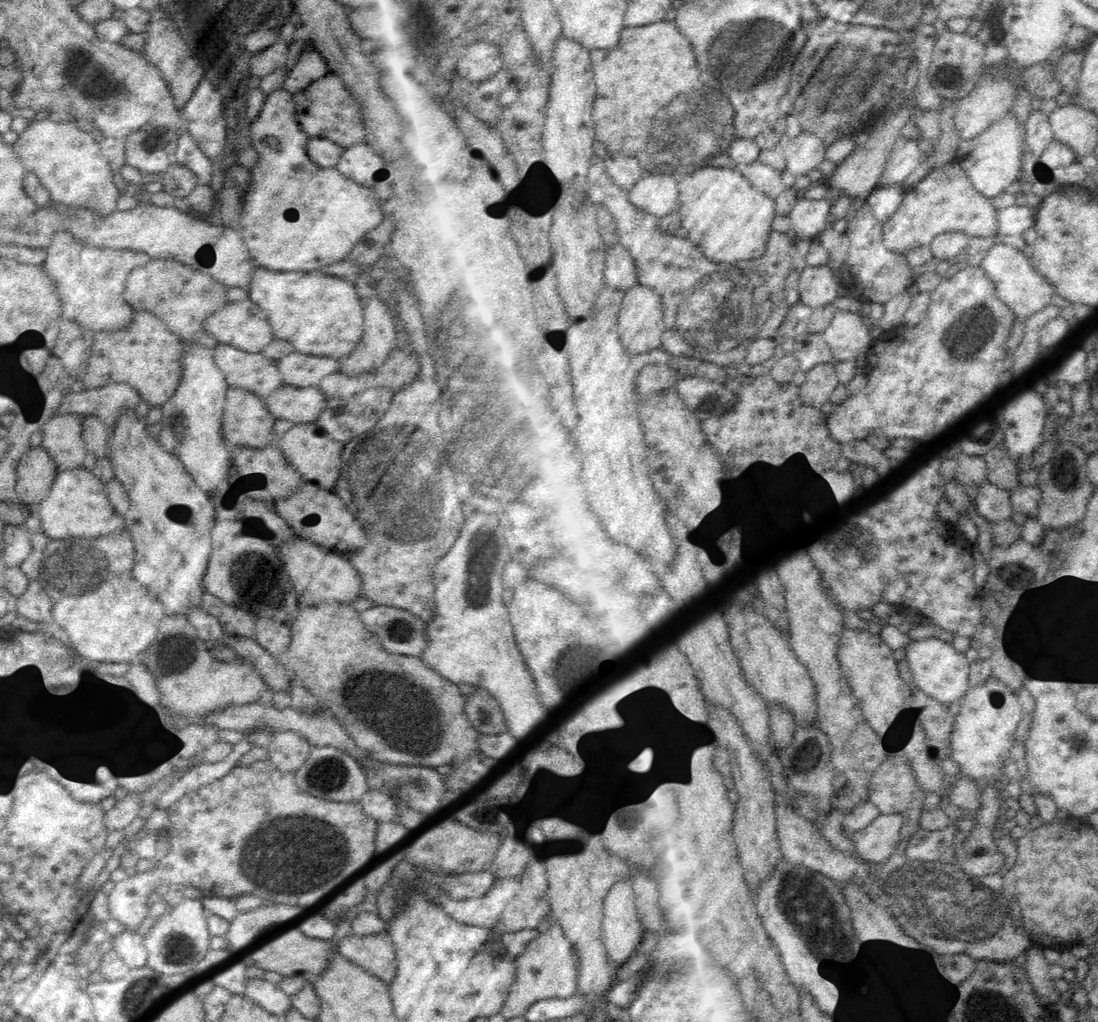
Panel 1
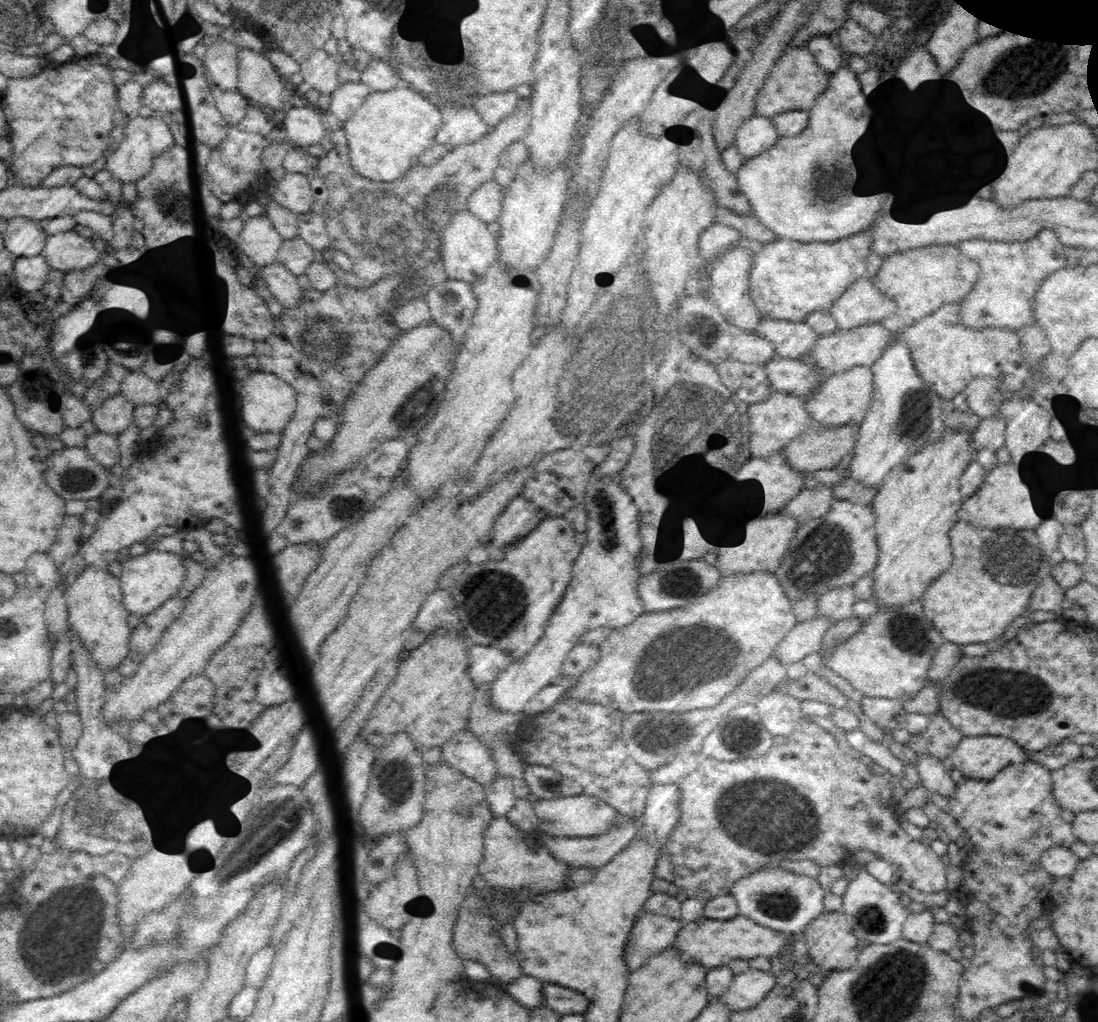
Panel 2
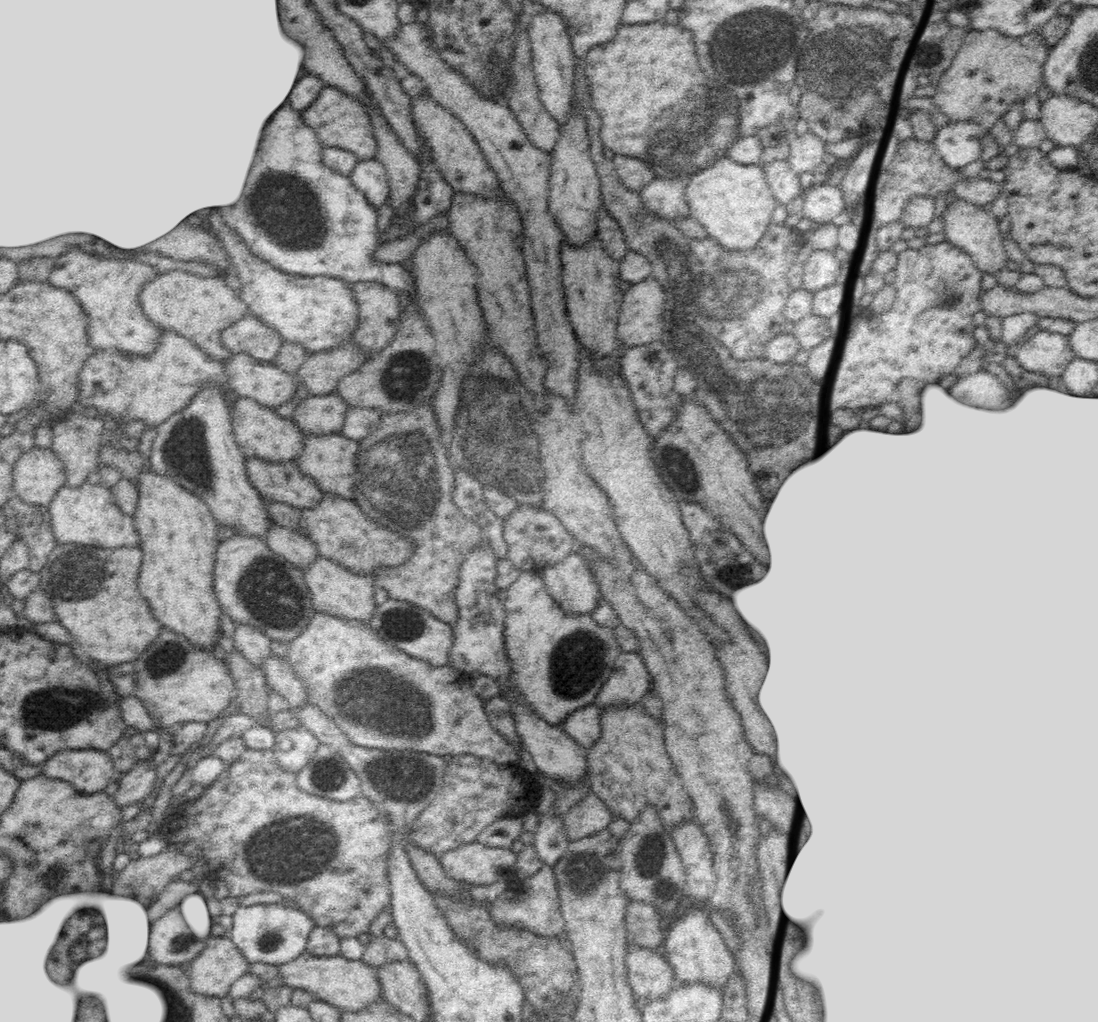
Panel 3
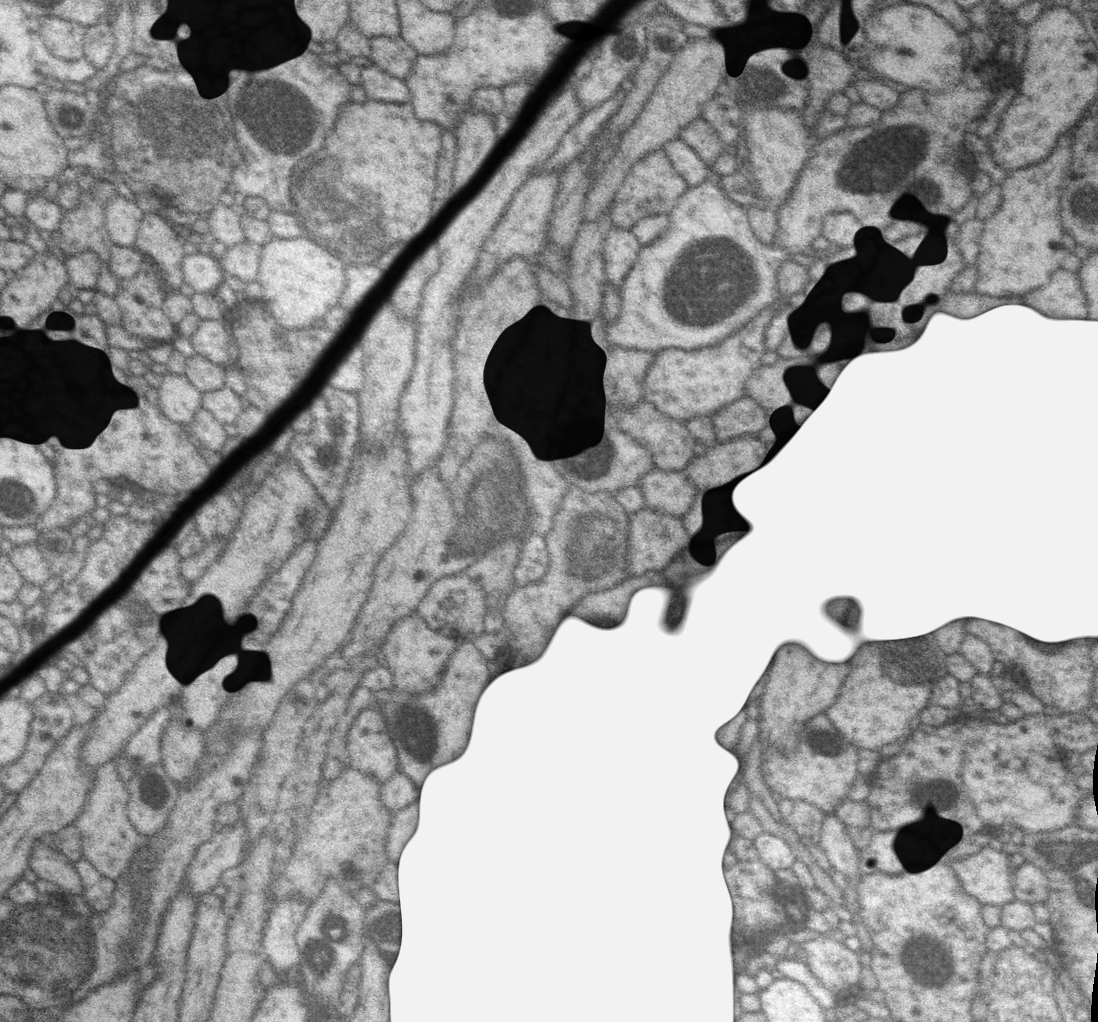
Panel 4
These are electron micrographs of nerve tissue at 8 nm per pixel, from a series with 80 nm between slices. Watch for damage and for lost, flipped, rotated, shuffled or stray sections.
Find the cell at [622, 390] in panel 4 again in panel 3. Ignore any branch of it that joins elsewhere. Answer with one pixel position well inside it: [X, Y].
[378, 308]

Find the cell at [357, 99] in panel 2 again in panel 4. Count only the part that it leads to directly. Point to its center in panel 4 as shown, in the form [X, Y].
[242, 261]

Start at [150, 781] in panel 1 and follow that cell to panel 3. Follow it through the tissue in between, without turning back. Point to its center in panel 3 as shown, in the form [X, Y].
[128, 751]

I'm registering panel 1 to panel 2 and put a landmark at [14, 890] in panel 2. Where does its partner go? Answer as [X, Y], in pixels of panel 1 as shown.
[1047, 999]

